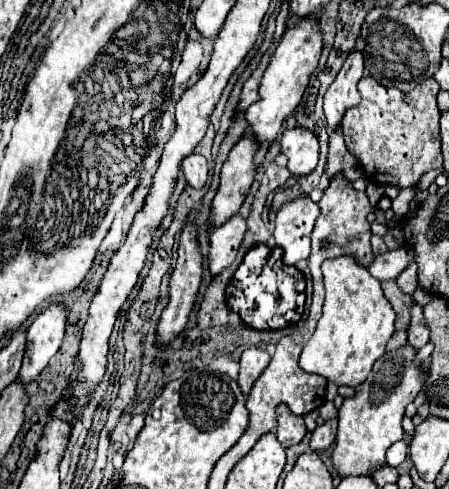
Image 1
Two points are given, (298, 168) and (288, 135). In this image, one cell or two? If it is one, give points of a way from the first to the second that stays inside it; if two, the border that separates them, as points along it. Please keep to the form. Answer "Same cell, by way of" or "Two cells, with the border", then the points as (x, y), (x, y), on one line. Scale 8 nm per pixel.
Same cell, by way of (294, 150)

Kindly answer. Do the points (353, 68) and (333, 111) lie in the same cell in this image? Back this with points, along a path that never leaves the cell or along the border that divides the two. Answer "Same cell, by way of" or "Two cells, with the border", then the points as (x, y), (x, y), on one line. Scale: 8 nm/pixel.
Same cell, by way of (337, 95)

